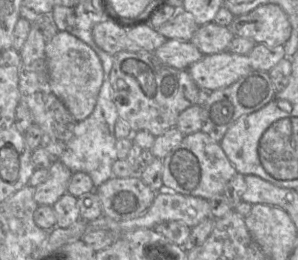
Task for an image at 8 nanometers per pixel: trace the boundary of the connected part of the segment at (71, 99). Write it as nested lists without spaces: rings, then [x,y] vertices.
[[[59,31],[46,43],[45,55],[52,92],[77,122],[83,121],[93,112],[104,80],[100,58],[89,45],[67,31]]]

